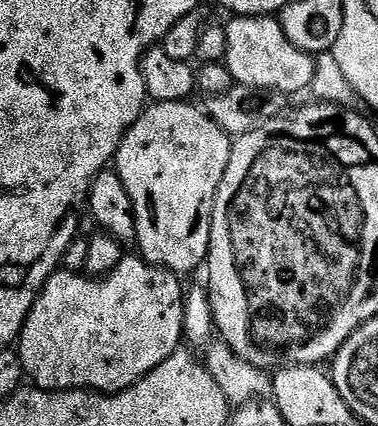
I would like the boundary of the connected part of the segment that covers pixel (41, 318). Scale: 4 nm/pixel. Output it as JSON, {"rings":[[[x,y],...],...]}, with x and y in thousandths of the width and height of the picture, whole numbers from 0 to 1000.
{"rings":[[[370,603],[325,606],[315,613],[315,622],[304,622],[299,638],[265,650],[238,650],[222,641],[156,631],[114,669],[50,789],[50,831],[56,854],[66,859],[74,897],[90,911],[114,918],[254,918],[259,923],[307,923],[357,904],[378,885],[389,885],[389,876],[431,857],[431,847],[442,847],[442,838],[452,838],[452,829],[463,829],[481,812],[489,784],[487,725],[495,683],[489,674],[479,676],[479,664],[481,657],[455,636],[399,622]]]}

